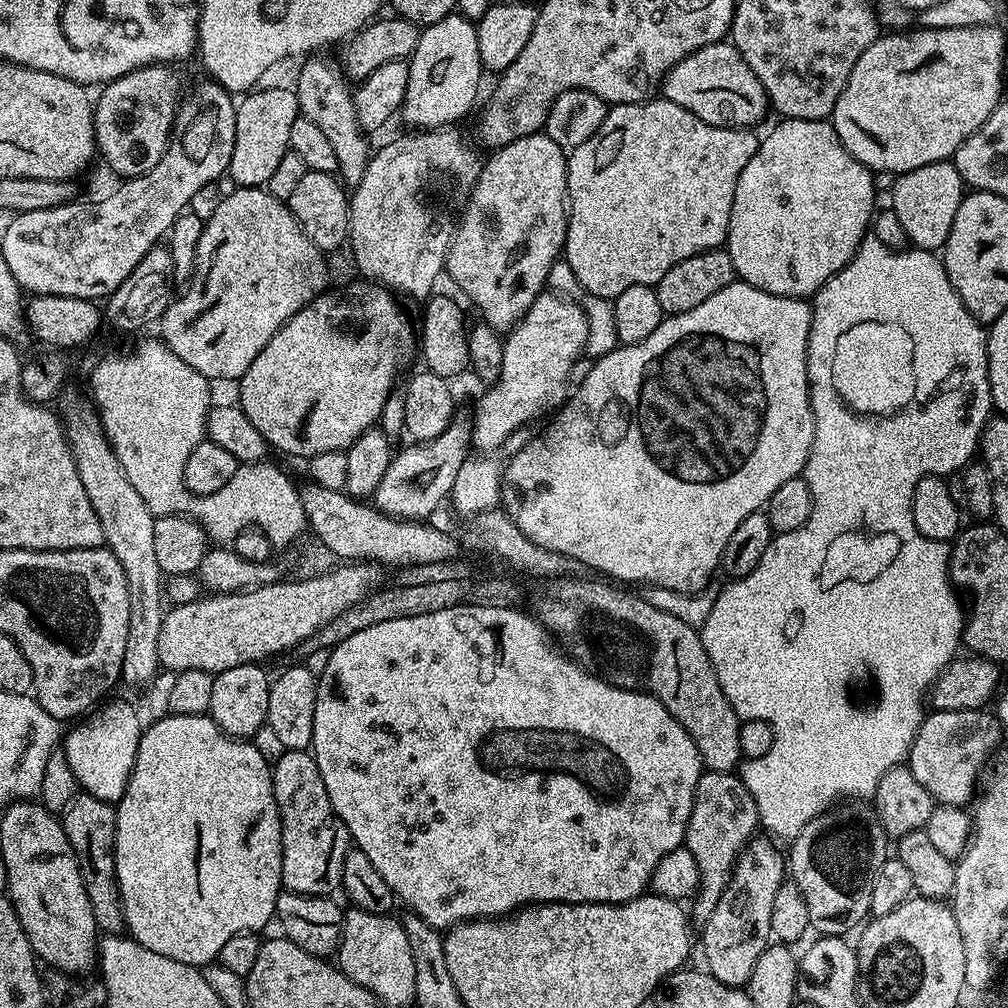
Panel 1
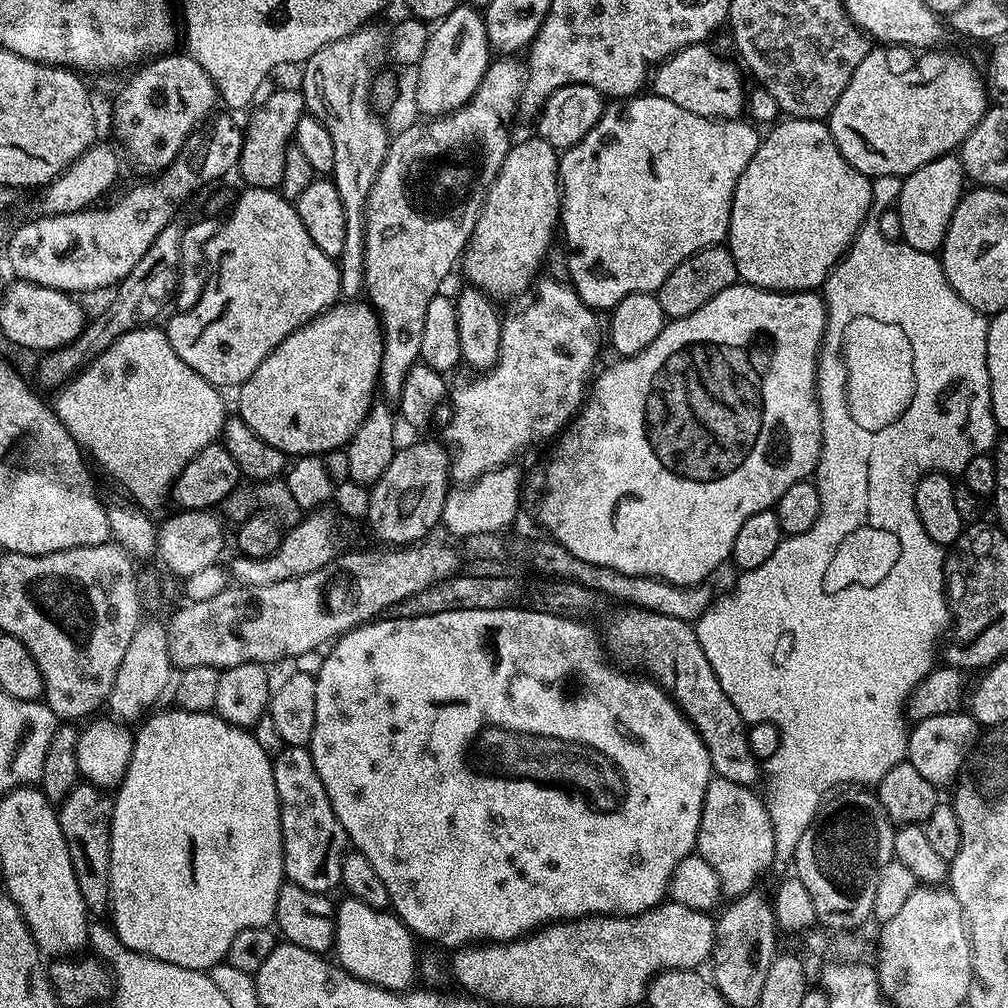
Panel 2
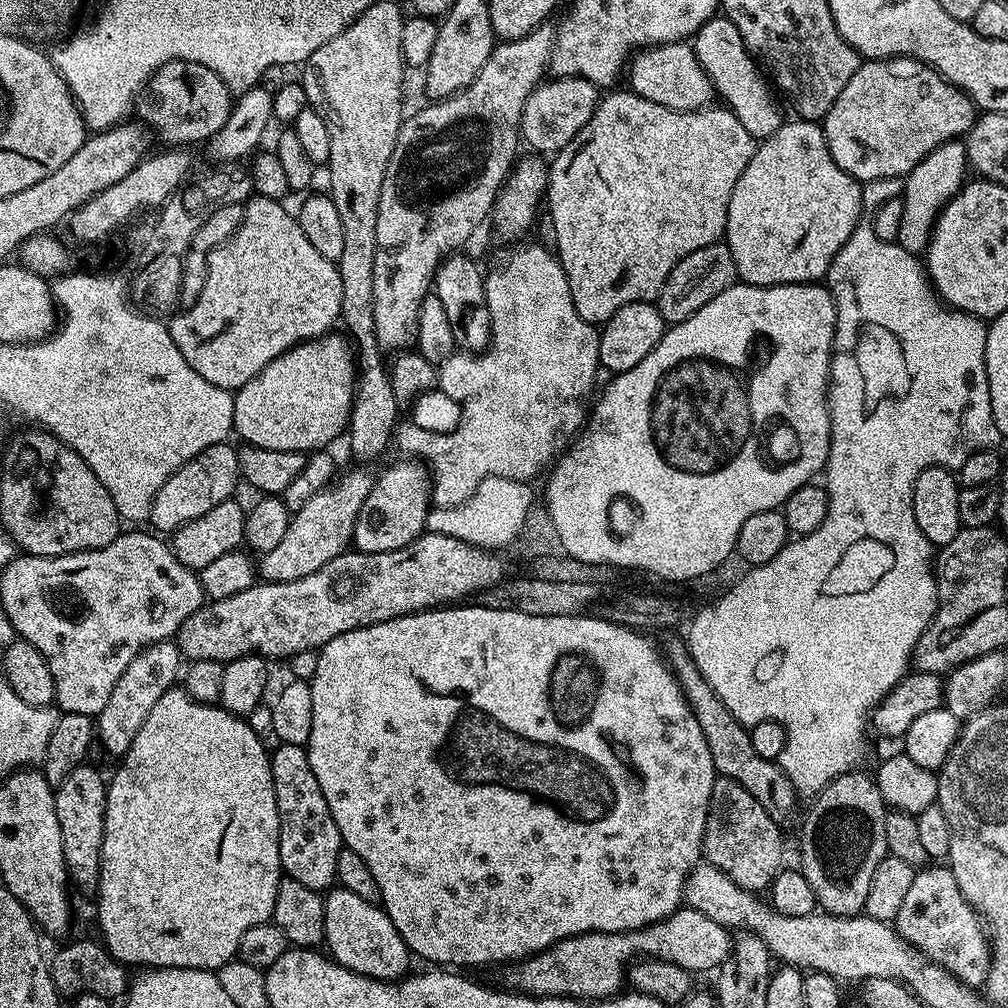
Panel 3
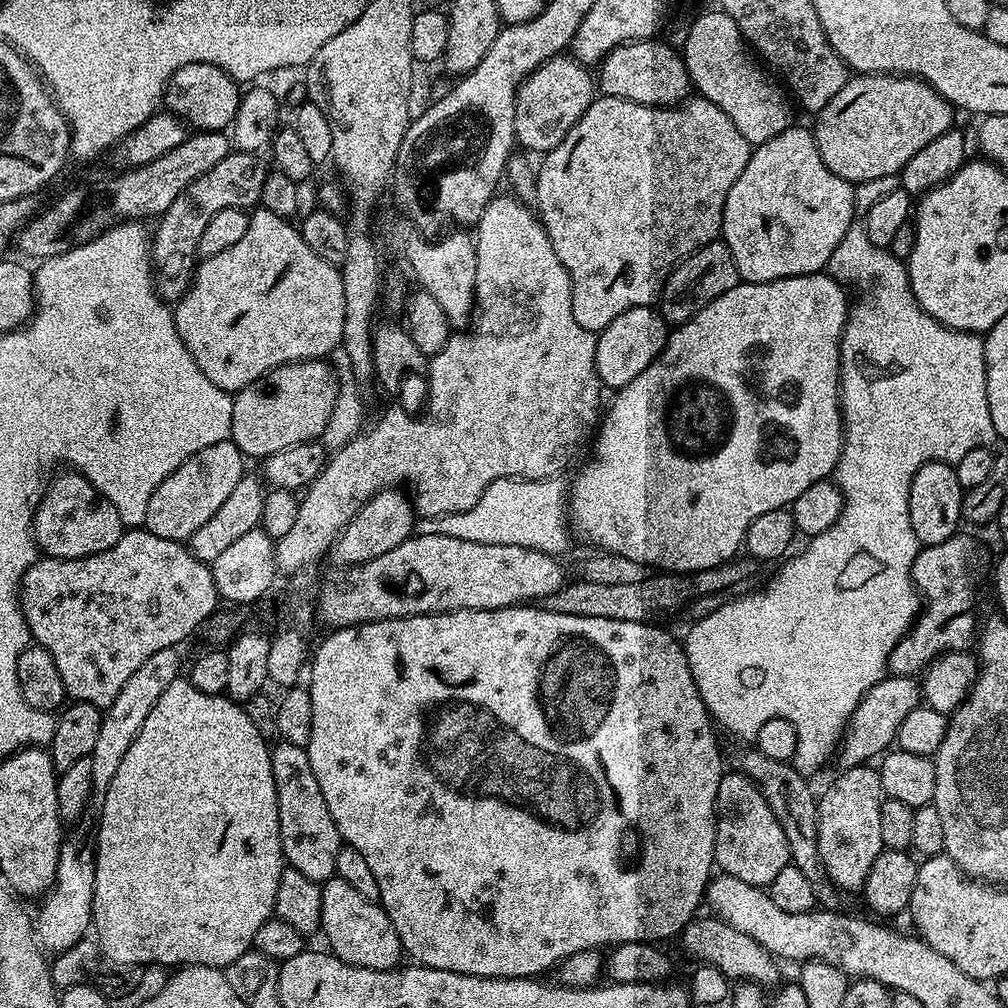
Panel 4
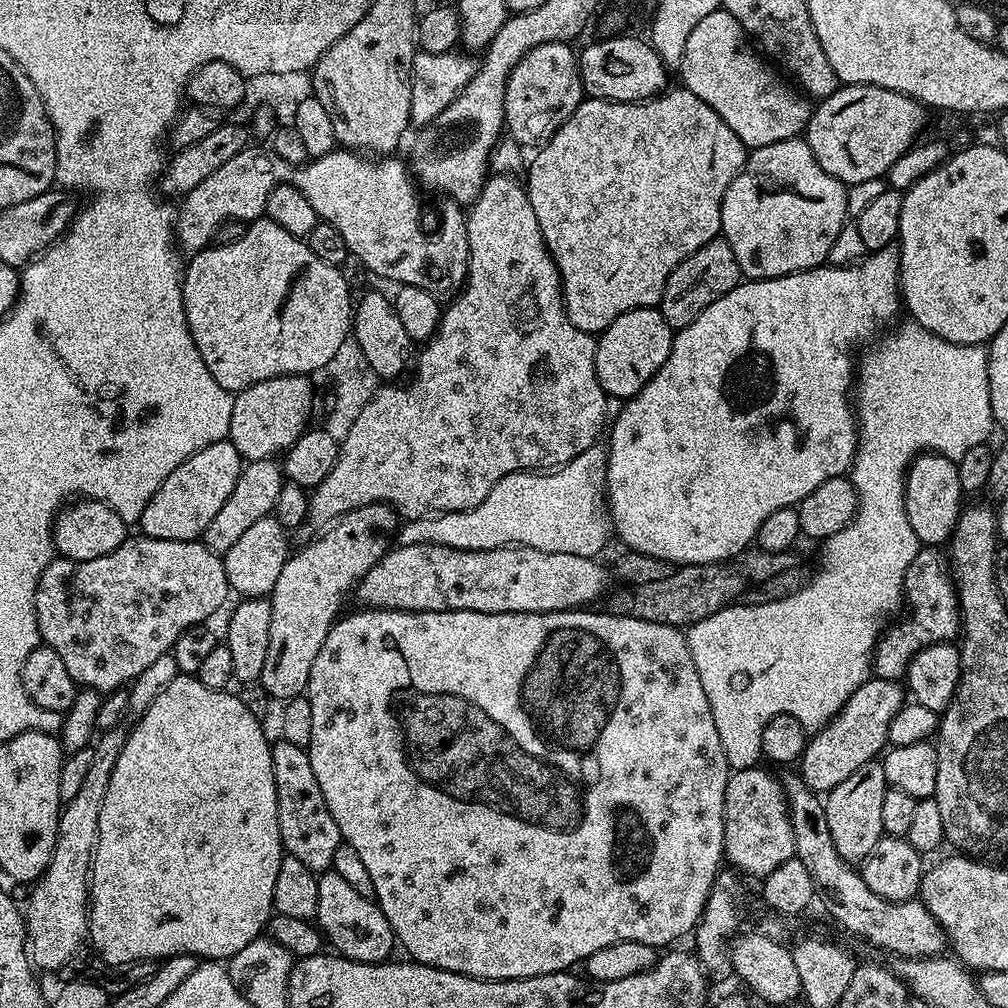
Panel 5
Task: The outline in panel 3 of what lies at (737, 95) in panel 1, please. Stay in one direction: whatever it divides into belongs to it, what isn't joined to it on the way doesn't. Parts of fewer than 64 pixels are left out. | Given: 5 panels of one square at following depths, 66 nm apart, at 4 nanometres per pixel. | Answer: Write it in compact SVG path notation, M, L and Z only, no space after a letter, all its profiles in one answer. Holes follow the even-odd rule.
M677 42L675 44L658 44L655 48L645 48L637 51L631 57L626 68L627 87L636 96L646 98L646 102L658 102L658 106L666 106L679 112L697 112L700 108L709 107L714 100L714 89L710 78L702 70L698 58L692 50L691 43Z

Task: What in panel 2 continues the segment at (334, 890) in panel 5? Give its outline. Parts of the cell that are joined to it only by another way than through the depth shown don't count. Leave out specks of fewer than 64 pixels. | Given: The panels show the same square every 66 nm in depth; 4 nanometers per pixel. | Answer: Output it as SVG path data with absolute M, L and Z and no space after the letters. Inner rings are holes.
M344 898L341 904L337 903L334 911L334 956L340 967L345 968L351 976L357 976L379 988L388 988L392 992L403 992L413 987L412 979L418 976L417 941L396 915L383 908L371 908L366 906L366 902L351 898Z

